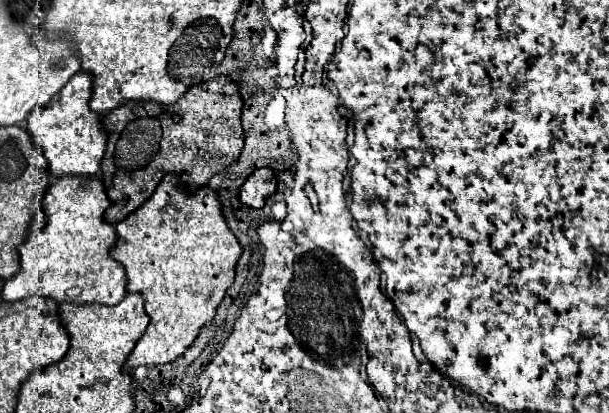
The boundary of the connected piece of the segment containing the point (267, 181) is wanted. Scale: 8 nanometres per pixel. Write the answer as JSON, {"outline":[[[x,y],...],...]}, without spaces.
{"outline":[[[271,169],[253,171],[247,181],[241,185],[239,201],[251,209],[261,209],[265,205],[265,197],[269,197],[277,187],[277,177]]]}

